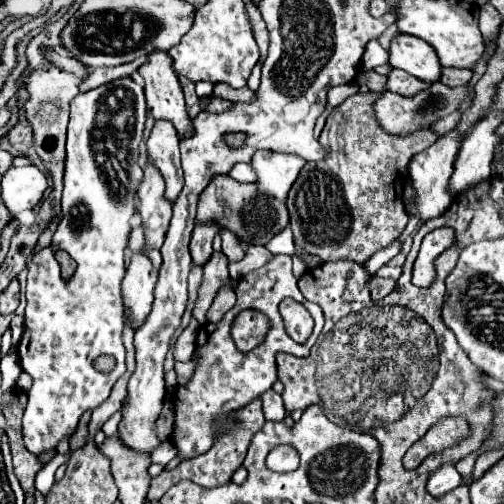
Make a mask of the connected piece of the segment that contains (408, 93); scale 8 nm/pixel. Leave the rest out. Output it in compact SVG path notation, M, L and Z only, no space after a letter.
M393 69L387 77L387 89L391 93L403 95L403 97L415 97L417 93L429 89L429 83L423 83L423 81L411 77L409 73L401 71L401 69Z

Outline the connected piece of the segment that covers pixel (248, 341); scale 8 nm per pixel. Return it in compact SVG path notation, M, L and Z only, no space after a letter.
M247 309L237 315L231 335L239 350L248 352L263 342L269 328L269 319L263 313L255 309Z

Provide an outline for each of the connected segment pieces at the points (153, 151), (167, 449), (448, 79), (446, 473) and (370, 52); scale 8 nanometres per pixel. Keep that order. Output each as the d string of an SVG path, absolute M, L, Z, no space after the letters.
M155 121L147 139L147 155L165 181L165 199L175 203L183 189L183 169L179 159L179 139L167 121Z
M163 441L163 443L155 449L155 455L151 457L151 461L165 467L165 465L167 465L171 459L175 459L175 457L177 457L177 449L171 447L169 441Z
M443 69L443 77L441 77L441 83L449 85L449 87L461 87L461 85L467 85L471 81L473 73L471 71L463 71L463 69Z
M443 465L429 477L427 491L435 497L443 497L459 485L461 485L461 475L457 473L457 469L453 465Z
M371 39L365 47L365 53L363 53L363 67L365 69L375 69L379 65L385 65L387 61L389 61L387 51L379 45L377 39Z

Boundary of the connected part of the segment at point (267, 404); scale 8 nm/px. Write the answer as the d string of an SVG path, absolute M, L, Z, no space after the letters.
M275 391L263 393L261 401L263 401L263 415L267 421L283 421L285 419L287 411L283 407L283 399L279 393L275 393Z

